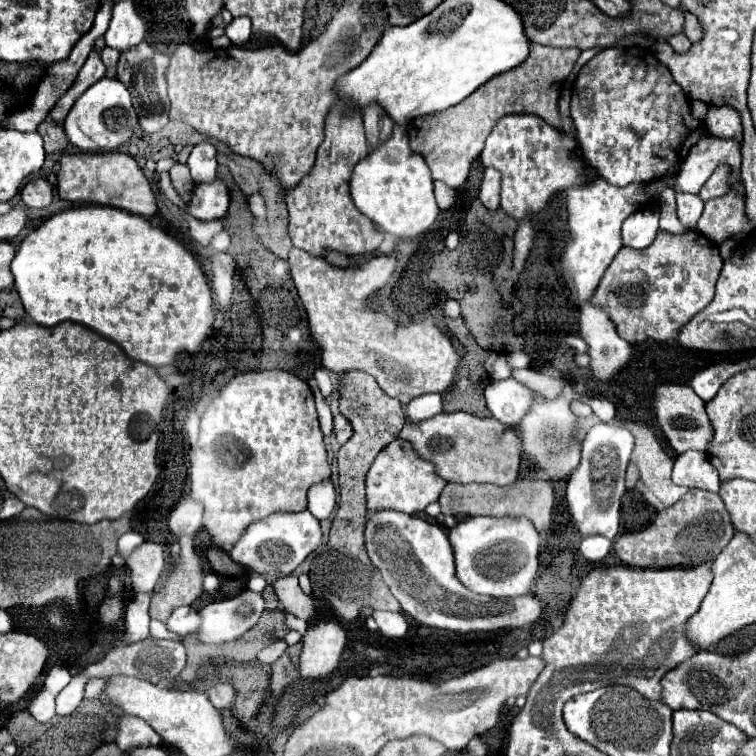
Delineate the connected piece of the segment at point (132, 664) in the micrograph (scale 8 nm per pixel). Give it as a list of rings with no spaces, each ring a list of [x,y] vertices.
[[[146,638],[146,640],[136,642],[136,644],[112,648],[100,662],[90,664],[86,668],[86,672],[92,678],[98,678],[98,676],[100,678],[110,678],[112,674],[130,674],[130,676],[136,676],[136,678],[144,678],[146,682],[160,684],[160,682],[176,678],[182,672],[184,666],[186,666],[186,652],[184,652],[182,642],[178,642],[178,640]]]

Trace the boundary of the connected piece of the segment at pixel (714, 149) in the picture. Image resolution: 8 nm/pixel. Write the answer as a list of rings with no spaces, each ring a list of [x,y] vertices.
[[[710,132],[702,136],[702,140],[692,148],[690,156],[684,162],[684,168],[678,172],[674,192],[698,194],[704,182],[712,176],[718,164],[728,162],[737,174],[736,191],[745,194],[745,188],[741,179],[740,144],[736,140],[722,140],[712,136]]]

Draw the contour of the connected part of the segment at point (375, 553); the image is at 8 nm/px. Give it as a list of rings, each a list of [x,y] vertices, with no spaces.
[[[398,510],[366,512],[364,538],[372,564],[380,570],[402,610],[424,626],[444,628],[460,634],[490,632],[532,624],[542,612],[542,604],[532,594],[498,600],[464,588],[456,578],[454,554],[446,532],[438,524],[430,524],[424,518]]]

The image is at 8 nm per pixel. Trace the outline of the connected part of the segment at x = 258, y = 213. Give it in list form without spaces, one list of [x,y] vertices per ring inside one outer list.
[[[252,194],[248,200],[250,200],[250,210],[252,210],[252,214],[254,214],[258,220],[264,220],[264,218],[266,218],[266,202],[264,202],[264,198],[262,198],[260,194]]]

